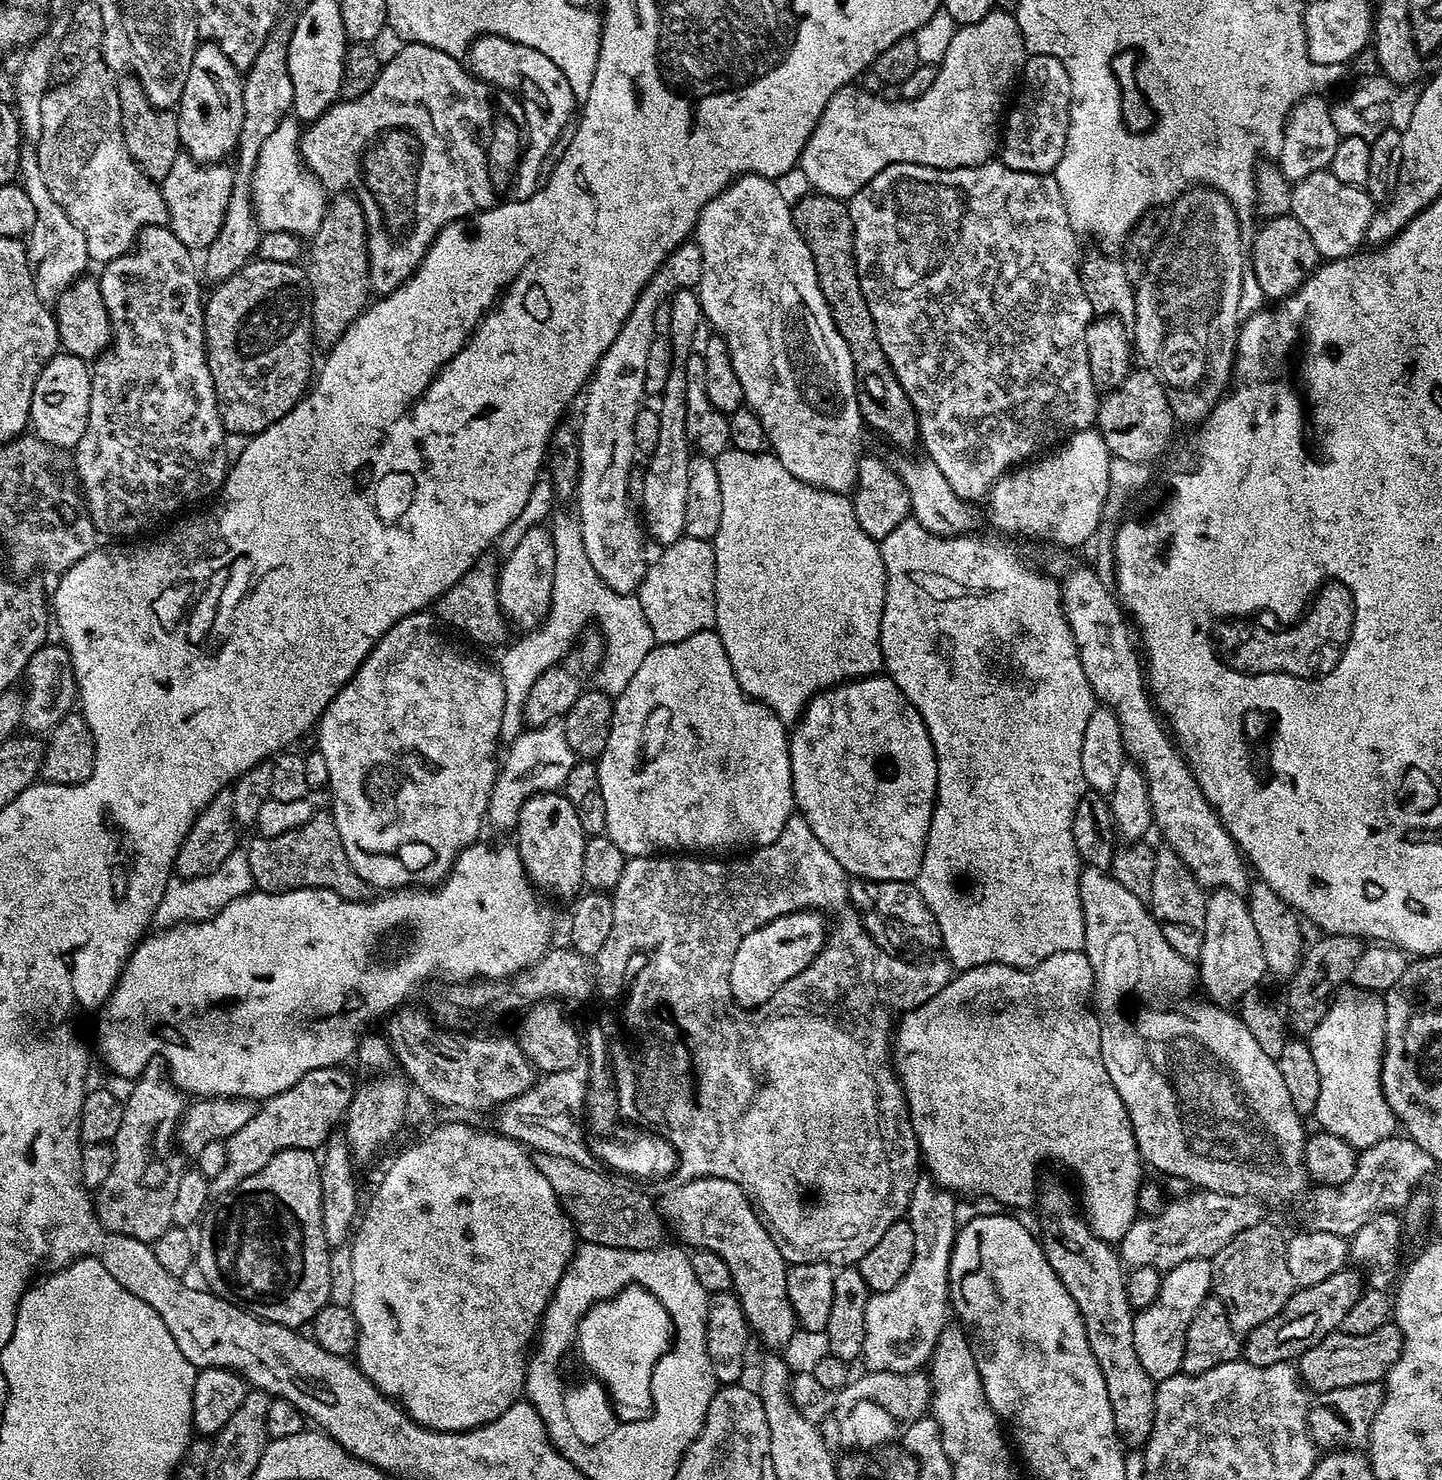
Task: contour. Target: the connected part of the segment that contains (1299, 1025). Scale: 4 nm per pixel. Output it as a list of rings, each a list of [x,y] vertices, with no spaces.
[[[1330,936],[1319,937],[1321,940],[1311,941],[1310,947],[1300,959],[1296,972],[1287,981],[1288,984],[1288,1012],[1286,1008],[1286,1024],[1297,1037],[1307,1038],[1322,1022],[1326,1014],[1330,997],[1336,989],[1343,988],[1352,979],[1354,962],[1358,962],[1358,954],[1366,946],[1359,936]]]

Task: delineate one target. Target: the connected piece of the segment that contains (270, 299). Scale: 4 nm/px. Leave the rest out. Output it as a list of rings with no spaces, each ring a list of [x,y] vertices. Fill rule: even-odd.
[[[253,258],[248,263],[243,264],[234,274],[230,274],[230,278],[219,281],[213,288],[216,289],[209,296],[207,293],[204,300],[204,348],[208,351],[208,365],[210,366],[210,374],[214,378],[214,390],[216,391],[216,401],[222,418],[222,426],[225,433],[237,432],[251,438],[257,432],[266,430],[274,422],[281,420],[299,400],[304,399],[309,391],[310,381],[314,376],[314,364],[312,368],[312,348],[314,349],[312,309],[310,307],[310,292],[306,287],[306,272],[296,262],[287,264],[286,262],[270,262],[269,260]]]

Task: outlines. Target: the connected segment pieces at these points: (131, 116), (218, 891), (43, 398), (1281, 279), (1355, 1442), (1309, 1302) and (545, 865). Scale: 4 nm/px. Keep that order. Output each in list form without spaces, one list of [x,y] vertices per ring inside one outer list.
[[[124,74],[115,81],[120,117],[122,118],[122,138],[130,158],[151,180],[161,182],[170,174],[170,166],[181,153],[180,131],[175,111],[154,108],[142,86],[131,74]]]
[[[234,850],[226,858],[226,862],[222,862],[222,866],[214,870],[214,874],[206,874],[202,878],[193,880],[169,879],[166,890],[162,894],[162,902],[158,902],[152,915],[152,924],[157,929],[162,929],[209,920],[210,917],[219,914],[230,902],[247,896],[253,888],[247,851]]]
[[[60,350],[44,363],[34,382],[28,415],[31,431],[43,444],[56,450],[75,449],[82,434],[86,432],[91,385],[92,373],[89,365],[82,358],[71,356],[69,352]]]
[[[1290,214],[1273,215],[1261,224],[1252,240],[1250,276],[1263,290],[1265,299],[1282,300],[1285,296],[1292,295],[1303,284],[1308,274],[1316,270],[1320,257],[1306,228]]]
[[[1380,1382],[1319,1393],[1308,1405],[1308,1433],[1312,1435],[1313,1444],[1320,1450],[1363,1449],[1368,1443],[1374,1414],[1378,1414],[1383,1401],[1384,1385]]]
[[[1345,1266],[1338,1274],[1330,1274],[1330,1278],[1314,1282],[1314,1286],[1297,1287],[1286,1306],[1282,1306],[1274,1318],[1252,1328],[1245,1335],[1242,1344],[1245,1363],[1265,1368],[1296,1362],[1302,1354],[1306,1354],[1306,1350],[1321,1344],[1331,1332],[1339,1329],[1342,1318],[1350,1314],[1354,1302],[1358,1302],[1360,1293],[1365,1291],[1366,1284],[1360,1281],[1359,1274],[1355,1267]]]
[[[538,792],[522,806],[514,829],[514,847],[520,854],[524,874],[541,893],[571,901],[581,891],[582,850],[586,839],[578,816],[560,792]]]

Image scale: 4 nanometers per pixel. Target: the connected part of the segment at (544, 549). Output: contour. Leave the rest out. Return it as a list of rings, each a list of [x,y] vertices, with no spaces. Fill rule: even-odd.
[[[543,525],[531,528],[516,549],[499,565],[496,578],[496,601],[504,619],[513,629],[527,634],[539,627],[550,610],[554,585],[555,553],[551,531]]]

